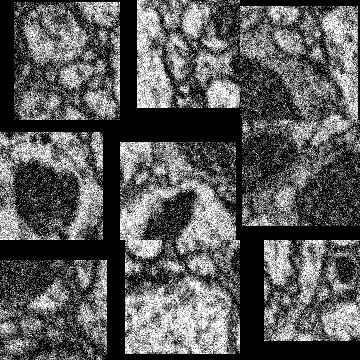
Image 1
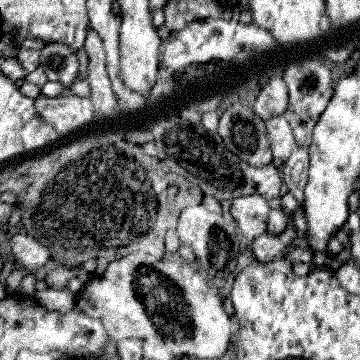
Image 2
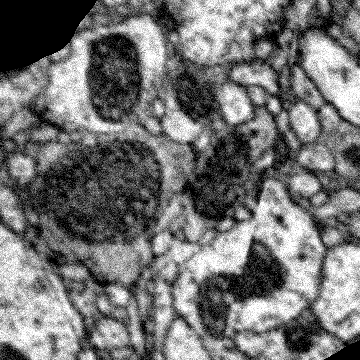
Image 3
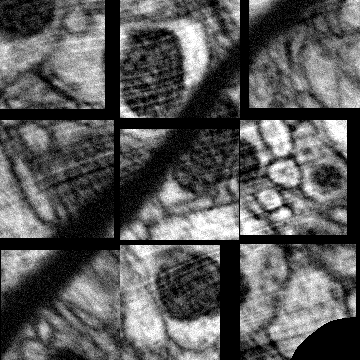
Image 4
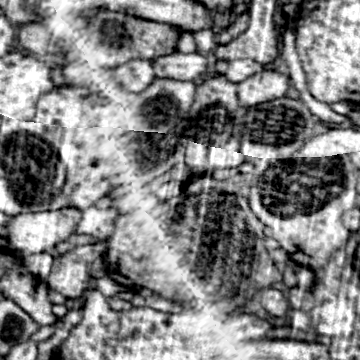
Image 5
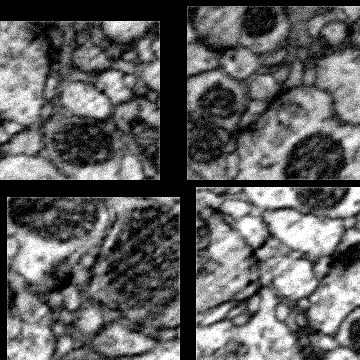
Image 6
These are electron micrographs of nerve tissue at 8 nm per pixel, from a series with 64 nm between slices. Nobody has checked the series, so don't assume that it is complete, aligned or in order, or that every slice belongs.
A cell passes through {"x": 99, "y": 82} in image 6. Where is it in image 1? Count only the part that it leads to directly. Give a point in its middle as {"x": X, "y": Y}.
{"x": 185, "y": 242}

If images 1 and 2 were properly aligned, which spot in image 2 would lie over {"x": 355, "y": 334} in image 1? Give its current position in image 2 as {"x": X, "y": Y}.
{"x": 46, "y": 124}

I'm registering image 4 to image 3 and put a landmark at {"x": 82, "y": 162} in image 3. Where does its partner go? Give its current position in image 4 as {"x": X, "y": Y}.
{"x": 103, "y": 148}

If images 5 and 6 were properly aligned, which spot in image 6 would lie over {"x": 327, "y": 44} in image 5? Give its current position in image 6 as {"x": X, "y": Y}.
{"x": 20, "y": 67}

